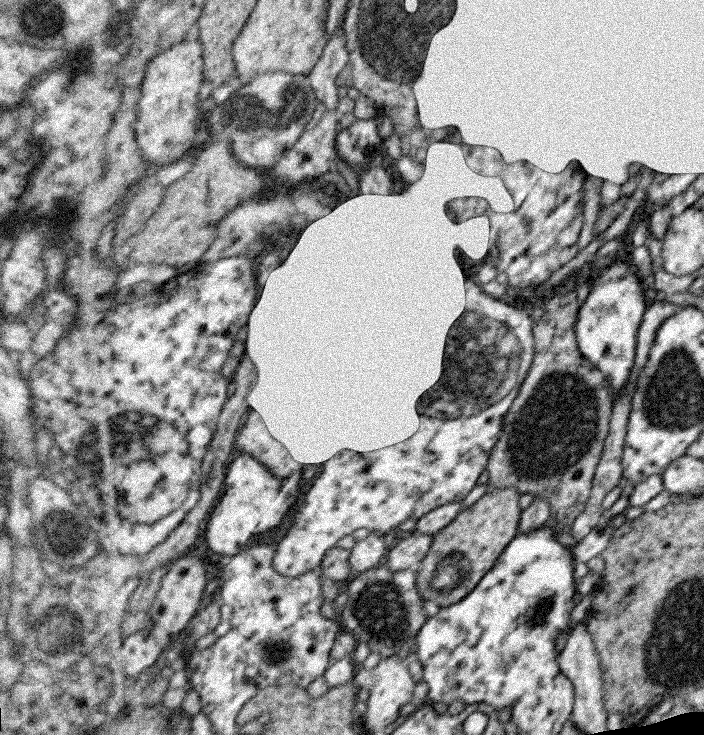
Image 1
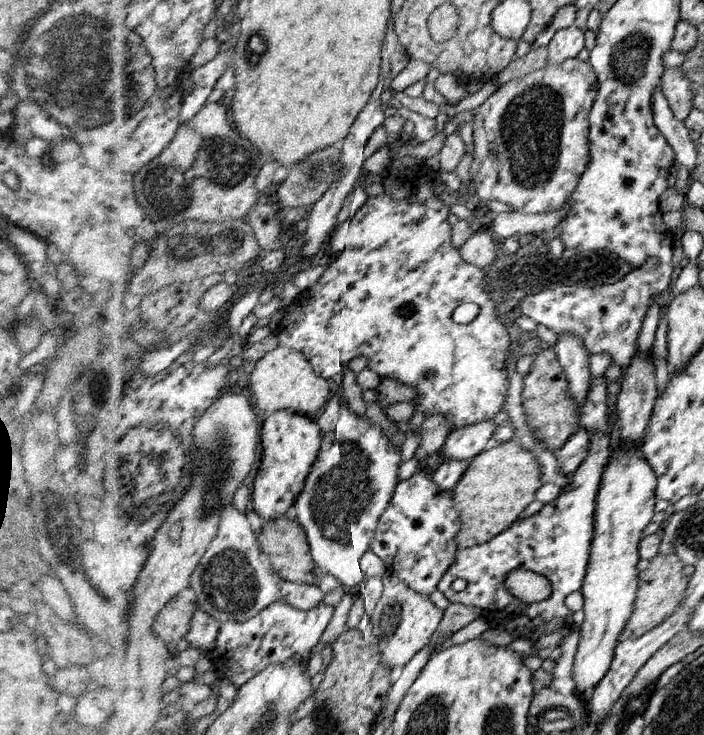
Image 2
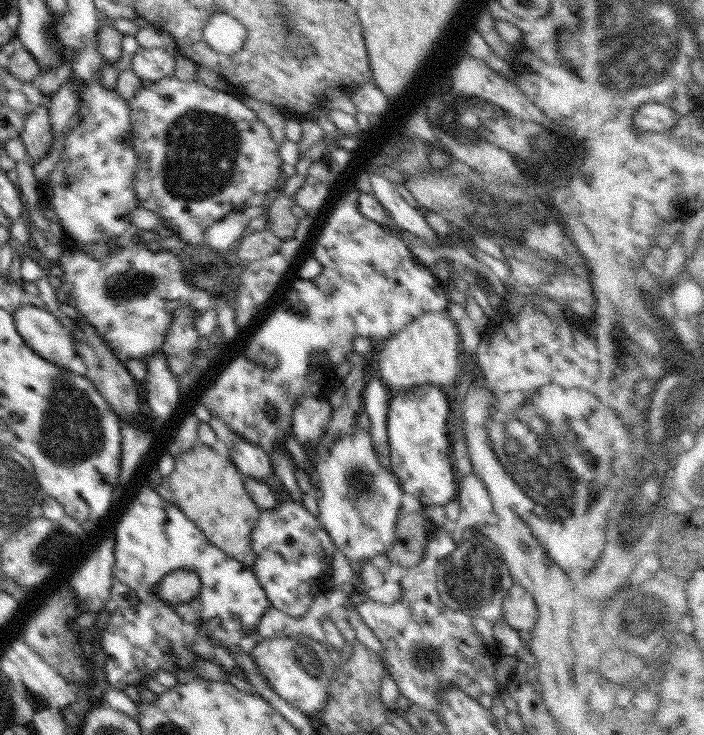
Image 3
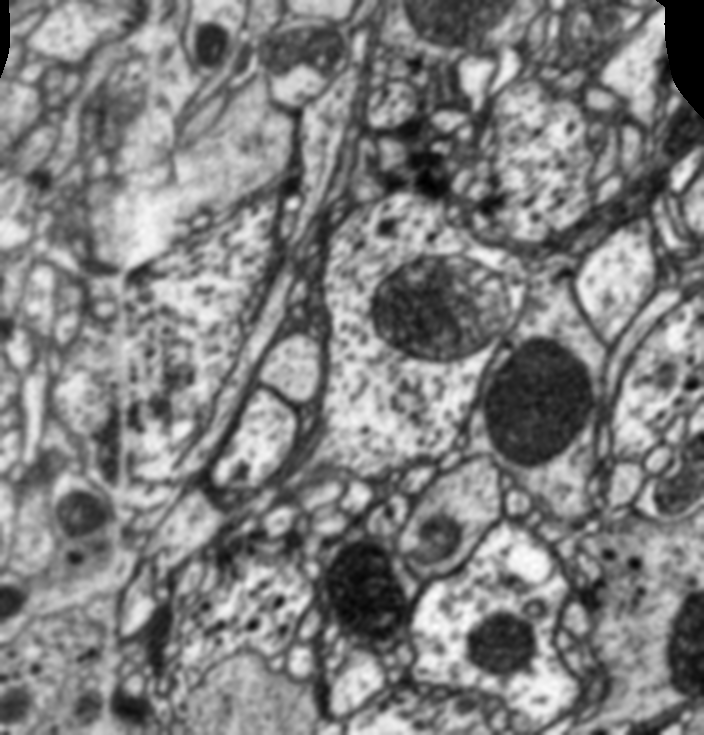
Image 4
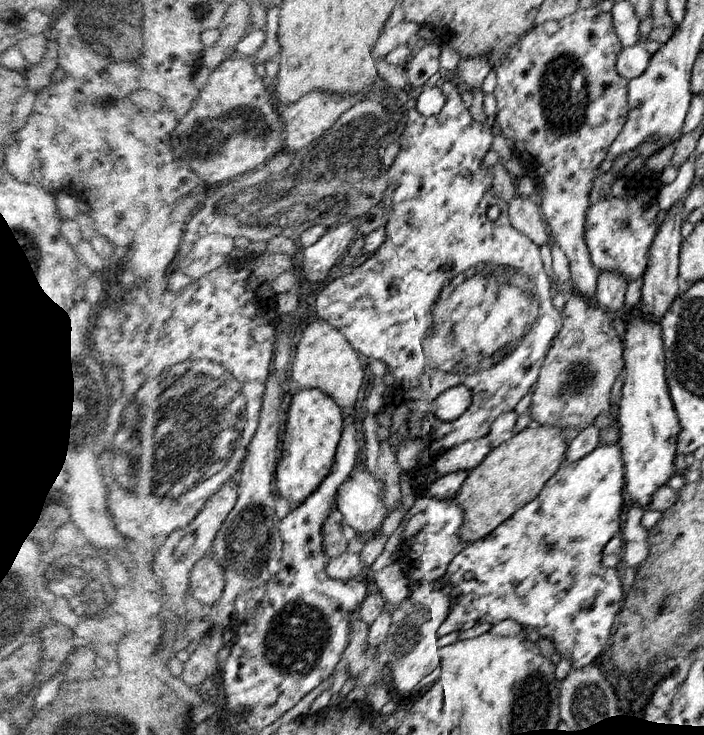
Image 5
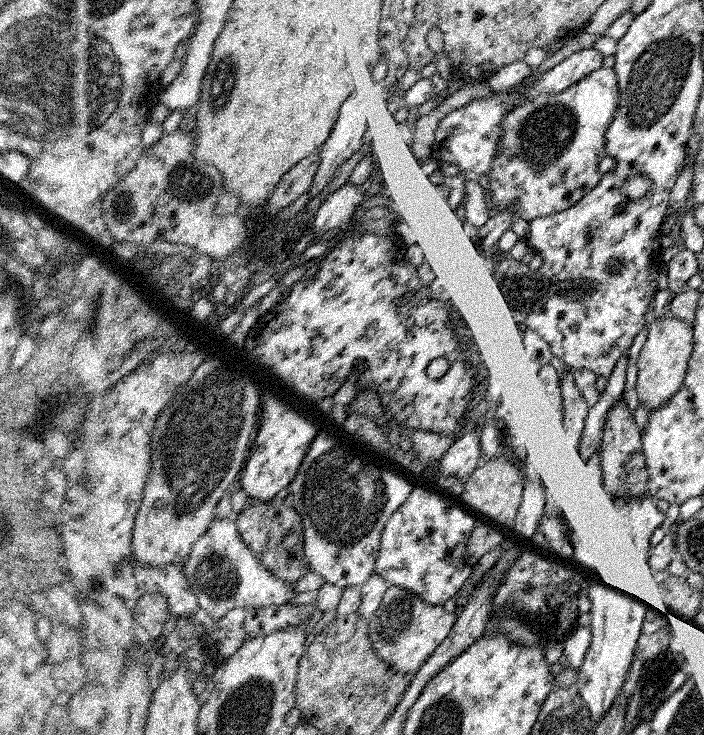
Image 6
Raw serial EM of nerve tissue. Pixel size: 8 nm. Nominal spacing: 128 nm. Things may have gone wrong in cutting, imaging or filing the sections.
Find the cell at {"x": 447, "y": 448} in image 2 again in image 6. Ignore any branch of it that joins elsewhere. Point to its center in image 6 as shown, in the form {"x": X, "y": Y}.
{"x": 465, "y": 455}

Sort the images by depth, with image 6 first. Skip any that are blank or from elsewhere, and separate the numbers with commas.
6, 2, 3, 5, 1, 4

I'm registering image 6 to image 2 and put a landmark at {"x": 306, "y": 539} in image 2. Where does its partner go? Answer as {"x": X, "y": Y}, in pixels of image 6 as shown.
{"x": 296, "y": 528}

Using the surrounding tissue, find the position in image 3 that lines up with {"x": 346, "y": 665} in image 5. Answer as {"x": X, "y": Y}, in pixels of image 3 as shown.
{"x": 379, "y": 689}

